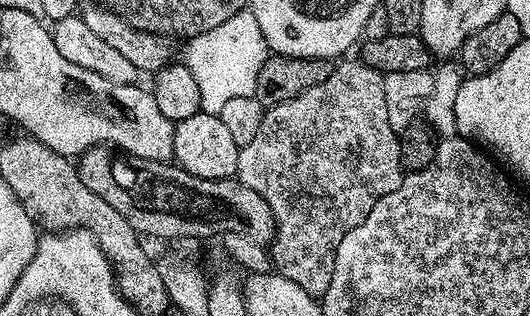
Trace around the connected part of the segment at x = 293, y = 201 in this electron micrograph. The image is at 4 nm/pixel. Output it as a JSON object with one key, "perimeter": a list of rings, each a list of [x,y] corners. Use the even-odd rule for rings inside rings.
{"perimeter":[[[360,62],[338,64],[332,67],[325,82],[264,111],[261,130],[257,130],[253,142],[239,149],[234,175],[234,179],[240,180],[249,190],[261,194],[273,214],[275,238],[269,245],[269,255],[274,271],[289,278],[289,282],[297,282],[301,290],[316,298],[329,290],[335,251],[341,238],[367,217],[381,197],[397,190],[405,175],[398,147],[351,148],[350,142],[343,140],[342,132],[347,127],[359,132],[379,132],[388,127],[388,122],[384,75]]]}

